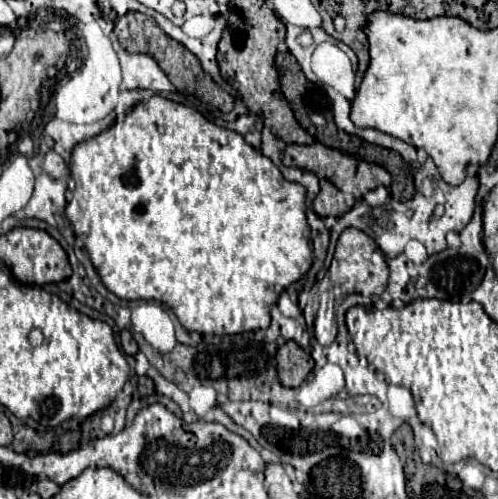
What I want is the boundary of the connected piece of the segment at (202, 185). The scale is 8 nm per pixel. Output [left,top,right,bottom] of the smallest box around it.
[65,96,313,336]

